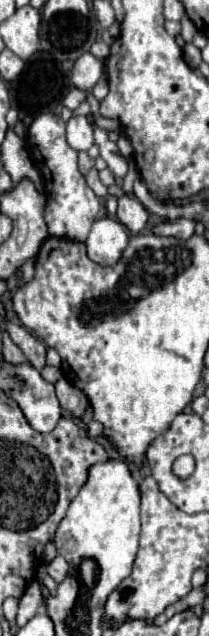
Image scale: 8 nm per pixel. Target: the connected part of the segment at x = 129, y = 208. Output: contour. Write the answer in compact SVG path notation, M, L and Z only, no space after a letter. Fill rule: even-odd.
M124 194L124 197L118 199L118 219L132 233L140 233L142 229L146 229L148 211L144 209L144 205L136 197Z

